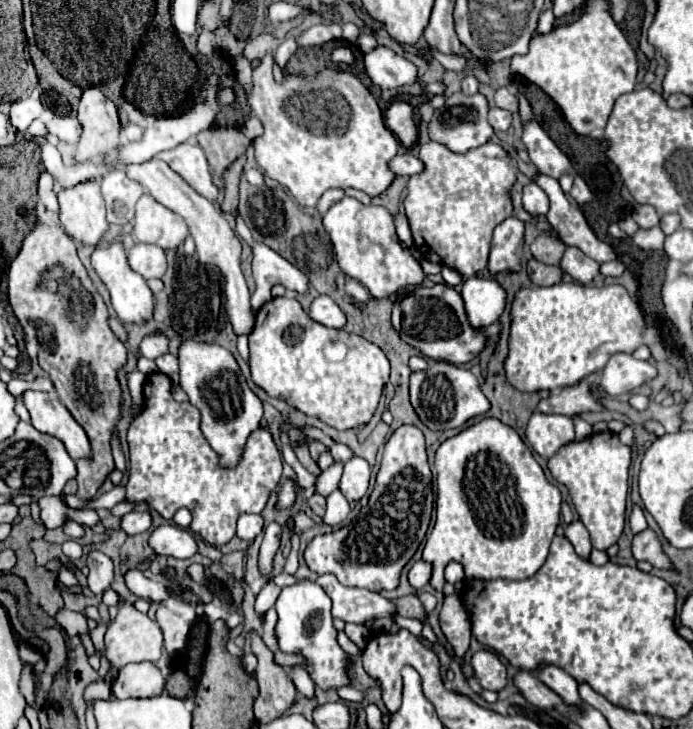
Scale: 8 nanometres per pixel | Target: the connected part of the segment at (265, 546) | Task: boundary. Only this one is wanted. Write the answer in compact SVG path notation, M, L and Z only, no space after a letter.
M271 522L265 528L263 542L259 548L259 572L261 572L261 576L269 576L271 568L273 568L273 560L275 560L275 554L279 550L279 542L281 542L281 530L283 530L283 526L277 522Z

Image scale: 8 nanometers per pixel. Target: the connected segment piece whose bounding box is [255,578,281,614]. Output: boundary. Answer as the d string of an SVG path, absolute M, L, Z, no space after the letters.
M267 578L265 584L263 584L263 588L261 588L261 592L257 594L257 602L255 602L257 614L263 614L263 612L267 612L269 608L273 608L279 592L281 592L281 588L279 588L271 578Z

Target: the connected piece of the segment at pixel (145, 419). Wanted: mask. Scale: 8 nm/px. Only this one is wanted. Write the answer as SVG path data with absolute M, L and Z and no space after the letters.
M149 374L143 384L143 398L145 406L141 414L131 422L127 430L127 444L129 444L129 478L127 478L127 500L129 502L145 502L151 510L159 512L165 520L171 520L179 508L187 508L193 514L191 532L203 538L211 546L223 546L235 536L235 522L239 514L253 512L261 514L265 508L269 494L277 488L281 480L281 454L269 434L267 428L257 428L249 434L243 456L237 466L225 468L219 464L219 454L209 446L201 432L201 414L189 402L175 402L171 396L171 380L161 374Z

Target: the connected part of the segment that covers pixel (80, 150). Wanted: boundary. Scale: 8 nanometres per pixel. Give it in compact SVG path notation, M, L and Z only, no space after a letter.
M99 86L83 90L77 118L83 124L83 136L75 154L77 162L85 162L117 148L121 130L117 106L101 92Z

